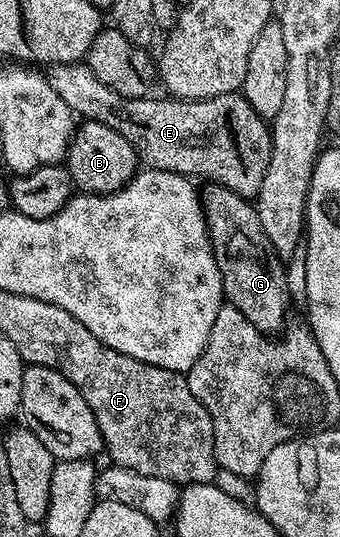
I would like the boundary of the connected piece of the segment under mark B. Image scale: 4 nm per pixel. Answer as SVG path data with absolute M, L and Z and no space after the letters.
M86 120L75 129L70 147L66 150L64 165L79 191L115 194L117 190L123 190L134 179L134 175L139 173L140 159L132 144L128 144L120 132L108 128L108 124Z

